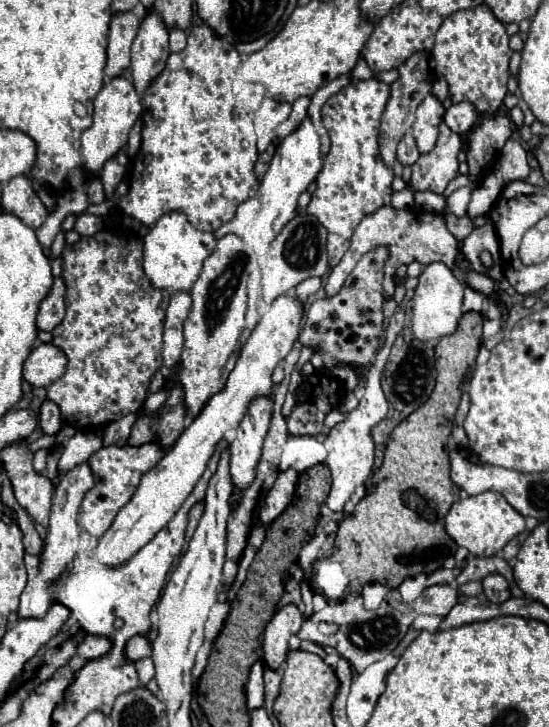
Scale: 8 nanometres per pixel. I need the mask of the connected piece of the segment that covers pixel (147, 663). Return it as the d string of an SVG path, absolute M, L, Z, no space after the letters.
M141 658L137 664L137 672L139 672L139 682L141 682L141 688L145 688L149 684L149 680L155 676L155 666L153 666L153 660L151 658Z

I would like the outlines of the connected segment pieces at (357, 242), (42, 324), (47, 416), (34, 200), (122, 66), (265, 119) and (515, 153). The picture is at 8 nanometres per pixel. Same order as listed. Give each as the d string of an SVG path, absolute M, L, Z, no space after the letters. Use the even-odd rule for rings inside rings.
M381 206L375 214L365 216L361 220L361 224L357 226L357 230L351 238L349 250L345 252L341 262L329 274L329 280L325 284L325 294L329 298L333 294L337 294L341 290L343 282L347 280L347 276L351 274L353 266L357 264L357 260L361 260L363 254L367 254L369 250L375 250L379 246L385 246L389 250L389 258L385 262L385 278L383 278L385 300L391 298L391 276L395 274L395 270L401 264L419 262L421 266L427 266L433 262L443 262L449 268L457 266L457 262L455 262L457 256L449 256L449 230L445 226L439 226L439 218L435 214L425 214L419 210L395 210L393 206Z
M55 278L47 298L39 304L39 314L37 314L37 330L45 330L51 332L65 316L65 304L63 304L63 296L65 296L65 284L61 278Z
M45 400L39 410L39 426L45 434L57 434L61 428L61 412L57 410L55 402Z
M17 176L3 186L1 206L3 210L19 216L33 230L37 230L49 214L43 202L37 198L33 182L27 176Z
M117 12L111 18L109 28L109 46L107 46L107 66L105 74L109 78L115 78L119 74L125 74L129 68L129 50L131 42L137 34L139 20L133 12Z
M267 96L261 104L261 108L257 110L255 114L255 126L261 130L273 130L277 124L285 122L287 116L291 112L291 104L289 102L281 102L281 100L275 100L271 96Z
M507 140L503 152L503 156L499 158L499 170L503 176L503 182L515 182L515 180L525 180L531 172L529 160L527 160L527 152L523 150L521 142L517 140Z

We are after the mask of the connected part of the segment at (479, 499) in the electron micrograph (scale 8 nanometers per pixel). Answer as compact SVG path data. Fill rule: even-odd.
M483 492L457 500L445 518L445 528L457 546L467 548L479 558L487 558L501 552L511 538L525 530L525 518L499 492Z

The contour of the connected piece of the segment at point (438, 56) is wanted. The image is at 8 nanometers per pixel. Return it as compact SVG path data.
M485 4L451 14L437 30L431 54L437 62L437 70L449 84L449 98L453 104L465 100L473 102L479 116L493 116L499 110L507 94L509 60L513 52L505 26Z

